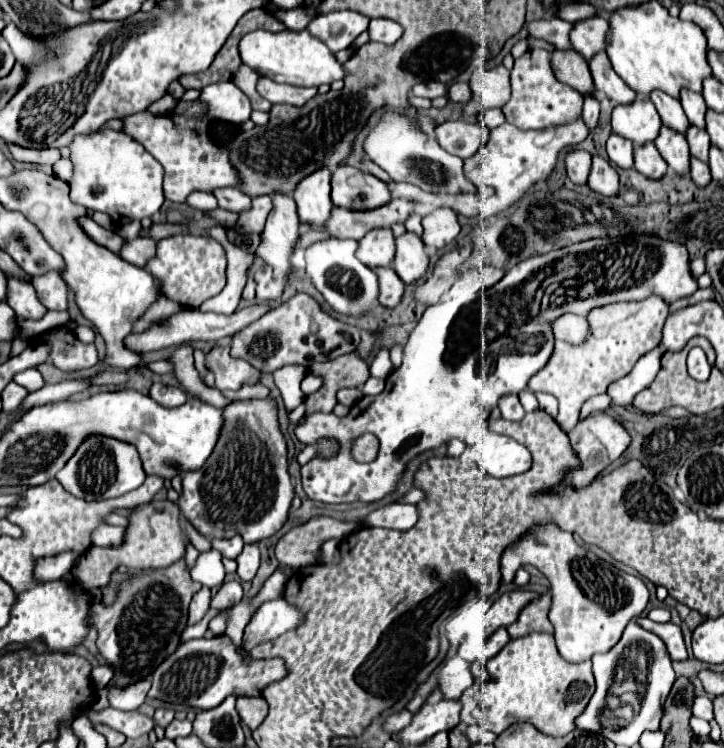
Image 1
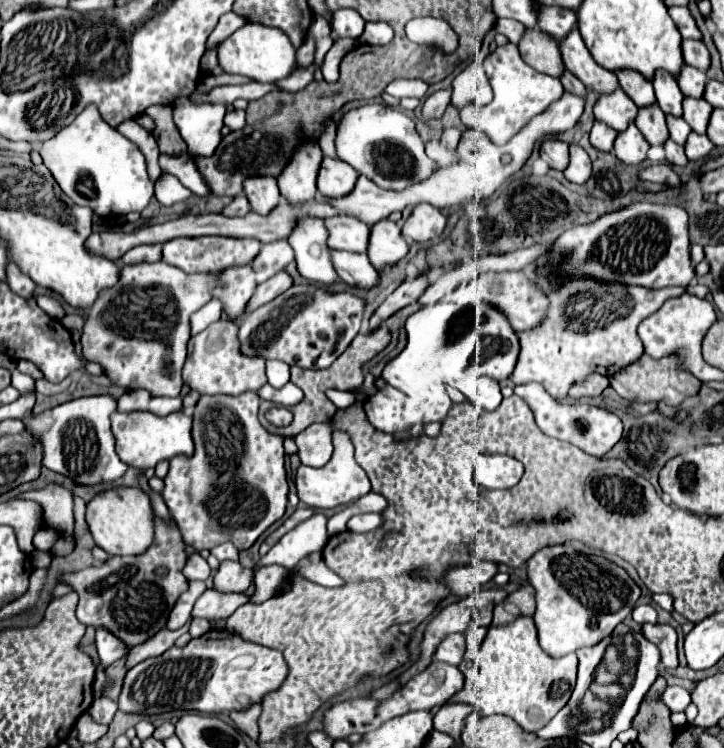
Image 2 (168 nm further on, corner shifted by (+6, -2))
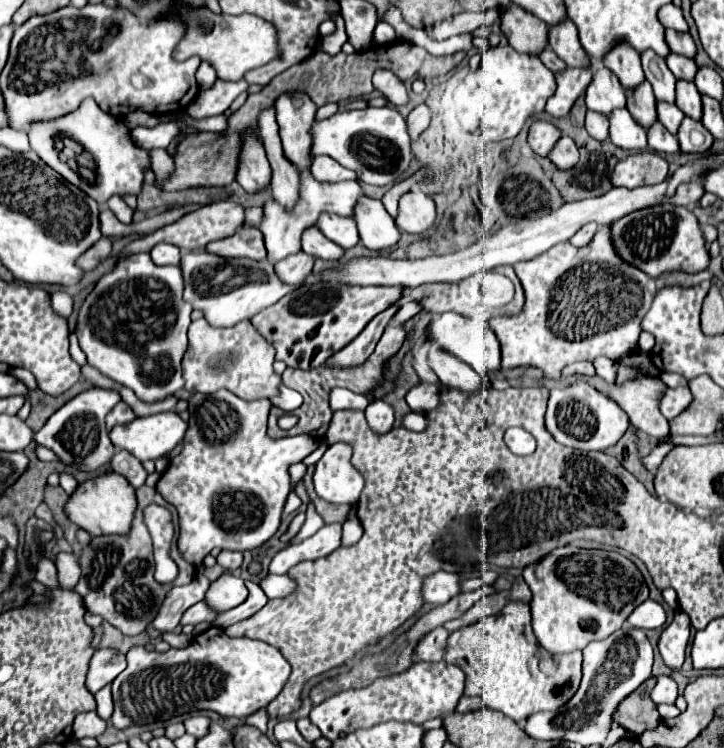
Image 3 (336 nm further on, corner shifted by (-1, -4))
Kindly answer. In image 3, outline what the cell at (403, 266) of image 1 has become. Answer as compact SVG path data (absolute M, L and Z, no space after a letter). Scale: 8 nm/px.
M365 198L357 206L357 216L353 216L357 222L361 244L369 250L385 250L397 246L401 240L401 232L395 224L395 220L387 214L381 200Z

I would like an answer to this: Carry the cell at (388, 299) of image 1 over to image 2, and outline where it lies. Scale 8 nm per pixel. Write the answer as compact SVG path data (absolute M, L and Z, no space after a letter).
M330 250L334 270L338 270L340 280L350 286L370 288L378 282L378 272L366 258L366 254L350 254L344 250Z

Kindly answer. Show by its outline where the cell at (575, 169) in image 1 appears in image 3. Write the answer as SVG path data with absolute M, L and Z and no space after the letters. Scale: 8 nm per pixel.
M543 120L535 122L529 130L529 146L533 148L535 154L545 156L545 158L553 152L559 138L561 138L561 132L553 124L543 122Z

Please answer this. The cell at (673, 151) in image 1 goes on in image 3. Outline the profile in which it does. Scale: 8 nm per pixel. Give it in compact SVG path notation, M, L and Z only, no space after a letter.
M649 82L641 84L637 92L627 92L627 110L643 128L651 128L657 122L657 100Z

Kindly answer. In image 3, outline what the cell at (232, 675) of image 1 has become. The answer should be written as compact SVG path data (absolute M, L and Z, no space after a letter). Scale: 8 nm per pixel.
M211 626L209 630L197 634L185 648L171 648L167 652L147 652L143 646L133 646L127 652L127 664L129 666L111 684L115 702L111 722L115 728L127 728L133 724L153 724L157 720L169 720L173 716L181 716L193 710L213 710L227 718L247 718L259 708L267 708L267 704L279 696L285 686L285 680L291 674L291 664L275 646L251 638L229 638L219 626Z

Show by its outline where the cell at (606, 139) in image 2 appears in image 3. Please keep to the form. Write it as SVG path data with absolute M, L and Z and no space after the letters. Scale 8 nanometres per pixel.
M589 110L587 118L585 118L585 128L599 142L609 138L609 118L603 116L603 114L597 114L597 112Z

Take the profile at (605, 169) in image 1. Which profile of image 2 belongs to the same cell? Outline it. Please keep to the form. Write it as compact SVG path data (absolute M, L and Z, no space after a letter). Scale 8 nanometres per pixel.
M570 144L570 166L566 166L562 174L574 184L584 184L590 178L592 174L590 158L578 144Z

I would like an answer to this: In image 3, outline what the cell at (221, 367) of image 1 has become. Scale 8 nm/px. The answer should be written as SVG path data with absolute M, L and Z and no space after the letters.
M195 320L189 328L189 348L183 360L185 390L191 394L211 394L225 388L245 400L271 398L281 384L281 378L273 372L273 362L273 346L255 332L249 320L243 320L233 328L213 328L205 320Z

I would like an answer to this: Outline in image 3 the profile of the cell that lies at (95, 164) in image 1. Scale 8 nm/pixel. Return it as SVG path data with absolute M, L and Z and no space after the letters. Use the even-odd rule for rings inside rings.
M85 98L75 112L71 112L69 116L63 116L61 120L33 124L33 128L29 128L29 142L31 142L31 148L39 154L39 158L47 166L57 170L73 186L81 188L99 206L105 206L111 196L121 196L121 198L129 196L129 194L139 196L141 188L143 188L143 180L145 180L145 170L151 168L151 154L143 148L137 148L131 140L129 128L121 120L113 120L109 114L105 114L93 98ZM59 136L67 136L67 138L79 142L85 148L85 152L91 154L91 158L95 162L93 180L89 180L89 182L83 180L77 172L73 172L65 162L59 160L59 150L55 148L55 138L59 138Z

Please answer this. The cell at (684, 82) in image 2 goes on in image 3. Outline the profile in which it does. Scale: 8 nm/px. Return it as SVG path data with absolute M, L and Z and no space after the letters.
M669 54L669 60L665 60L665 62L677 80L687 80L687 82L695 80L695 74L697 74L695 60L691 60L687 56L679 56L679 54Z

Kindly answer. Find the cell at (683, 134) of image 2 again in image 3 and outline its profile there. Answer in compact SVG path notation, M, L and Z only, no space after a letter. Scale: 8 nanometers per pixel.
M659 102L659 104L657 104L657 114L659 114L659 122L661 122L671 134L677 134L679 126L681 126L681 120L685 118L685 114L683 114L675 104L665 104L665 102Z

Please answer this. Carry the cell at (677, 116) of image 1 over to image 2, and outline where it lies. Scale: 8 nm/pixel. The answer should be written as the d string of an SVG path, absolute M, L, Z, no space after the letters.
M618 70L616 76L620 82L620 88L630 96L630 100L636 106L656 104L652 82L646 82L646 78L642 78L642 74L636 74L634 70Z

